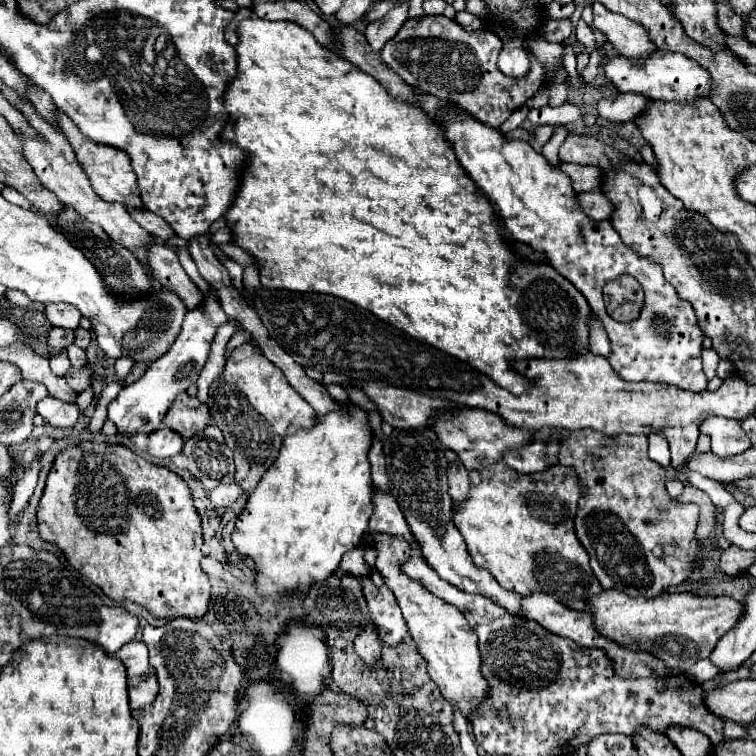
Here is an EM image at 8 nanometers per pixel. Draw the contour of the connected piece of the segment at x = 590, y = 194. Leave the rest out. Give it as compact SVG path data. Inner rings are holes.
M587 191L587 193L575 193L575 199L583 213L587 217L593 217L595 221L609 219L609 213L613 211L613 205L605 201L605 195L601 191Z

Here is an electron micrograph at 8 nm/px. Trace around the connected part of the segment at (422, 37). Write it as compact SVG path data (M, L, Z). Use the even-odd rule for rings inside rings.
M425 15L407 19L403 29L399 29L399 33L383 47L381 59L411 87L419 87L429 95L451 101L491 127L501 127L515 109L523 107L527 99L549 83L549 69L535 57L529 57L531 69L525 77L503 75L497 69L497 55L501 49L501 39L489 29L467 31L445 15Z

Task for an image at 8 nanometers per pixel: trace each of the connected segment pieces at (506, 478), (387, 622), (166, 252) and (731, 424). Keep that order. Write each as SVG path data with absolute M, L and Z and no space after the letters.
M499 461L495 465L489 465L487 469L469 471L469 479L469 497L453 509L453 523L465 537L473 565L487 569L507 591L515 591L519 595L545 591L575 611L587 609L587 599L601 593L601 585L589 567L585 549L575 537L573 517L579 499L577 473L573 473L573 469L569 467L553 465L543 473L519 475L515 469L509 469L503 461Z
M363 577L363 593L365 601L369 603L369 613L373 623L377 625L379 637L383 639L385 645L395 647L403 643L403 637L407 635L405 621L401 617L401 611L397 609L397 601L389 589L375 587L369 577Z
M149 245L147 249L147 269L153 275L153 279L173 291L187 307L187 311L199 309L203 303L203 293L197 289L197 285L189 279L185 269L181 267L177 253L165 245Z
M707 417L699 425L701 435L711 437L711 447L713 453L723 453L723 449L749 449L751 443L741 429L739 421L735 419L725 419L725 417Z

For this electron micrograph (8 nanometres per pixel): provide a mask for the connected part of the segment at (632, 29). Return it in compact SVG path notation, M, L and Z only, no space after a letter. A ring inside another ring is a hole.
M593 3L593 25L607 37L619 55L641 57L657 49L649 37L645 37L641 25L621 17L619 13L609 13L601 3Z

